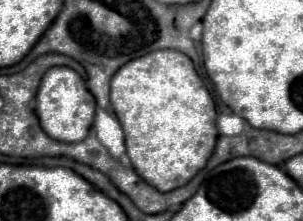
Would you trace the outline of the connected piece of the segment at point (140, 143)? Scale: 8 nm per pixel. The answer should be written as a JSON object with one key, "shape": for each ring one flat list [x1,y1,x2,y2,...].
{"shape":[[155,50,123,64,111,78,109,108,101,110,115,112,125,132,125,148,135,172,161,192,171,192,185,186,205,166,217,142,217,110,213,98,197,74,191,58,177,50]]}

